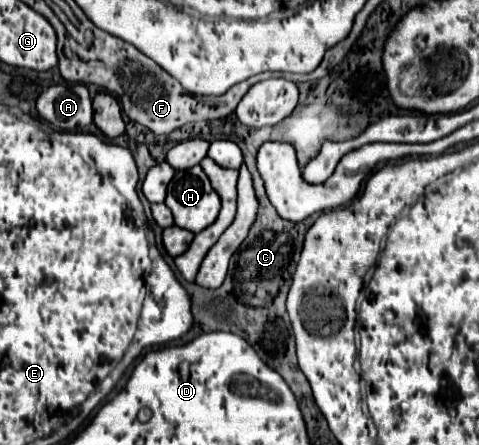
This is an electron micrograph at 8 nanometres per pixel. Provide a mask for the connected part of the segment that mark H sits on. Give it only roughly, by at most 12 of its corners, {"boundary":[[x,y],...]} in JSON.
{"boundary":[[202,167],[176,171],[166,207],[198,233],[216,221],[220,199]]}

